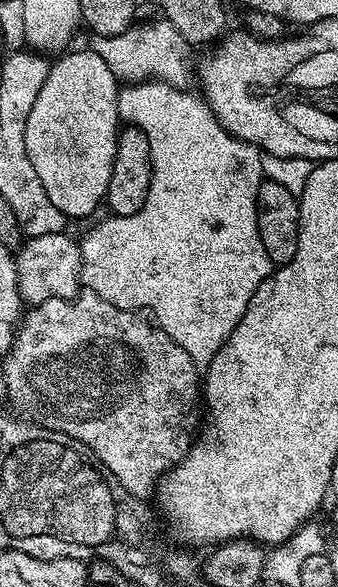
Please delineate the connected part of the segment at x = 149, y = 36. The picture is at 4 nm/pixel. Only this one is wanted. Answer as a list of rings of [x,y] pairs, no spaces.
[[[165,17],[148,22],[131,24],[124,33],[116,35],[88,35],[87,48],[100,54],[118,80],[135,83],[147,80],[161,80],[171,87],[185,88],[186,79],[193,78],[194,69],[191,63],[189,43],[178,29]]]

